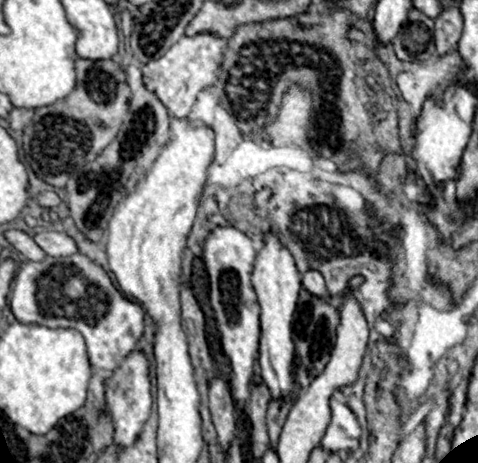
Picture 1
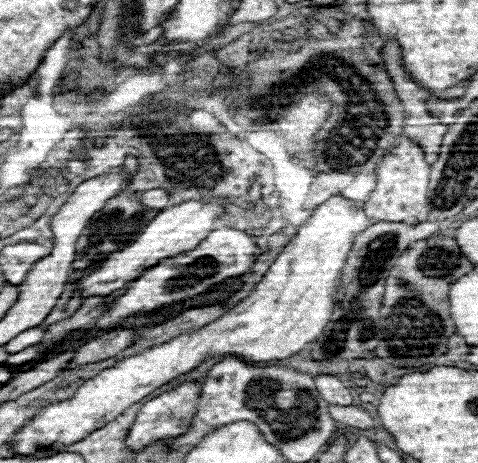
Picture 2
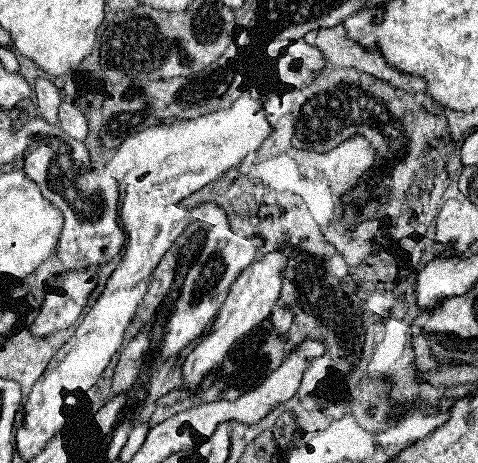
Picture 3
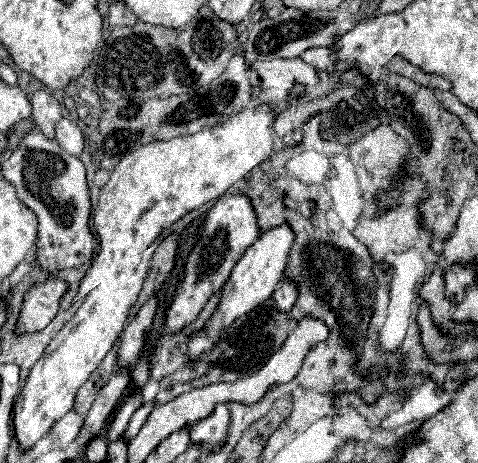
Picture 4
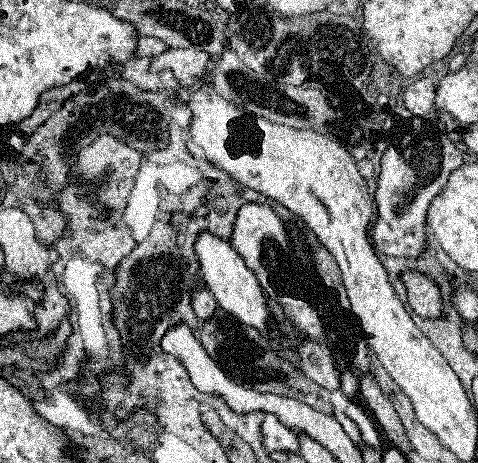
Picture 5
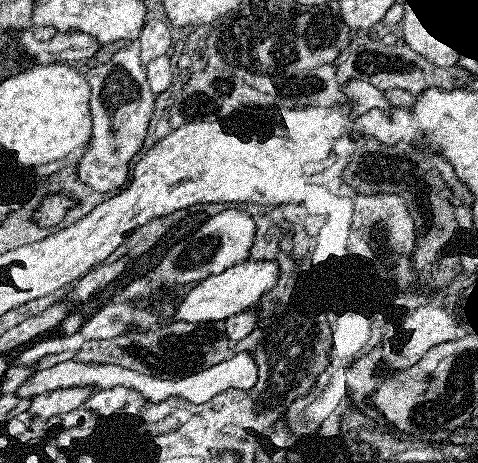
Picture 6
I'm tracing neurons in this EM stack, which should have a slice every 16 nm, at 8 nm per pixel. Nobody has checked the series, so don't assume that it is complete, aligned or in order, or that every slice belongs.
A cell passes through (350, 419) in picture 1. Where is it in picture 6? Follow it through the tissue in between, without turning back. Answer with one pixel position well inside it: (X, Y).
(104, 404)

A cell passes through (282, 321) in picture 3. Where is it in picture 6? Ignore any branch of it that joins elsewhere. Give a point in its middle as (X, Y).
(240, 326)

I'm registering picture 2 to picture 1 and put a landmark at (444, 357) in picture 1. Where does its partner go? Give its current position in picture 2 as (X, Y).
(18, 135)

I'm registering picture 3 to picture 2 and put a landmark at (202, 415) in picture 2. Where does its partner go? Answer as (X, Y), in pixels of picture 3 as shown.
(66, 264)

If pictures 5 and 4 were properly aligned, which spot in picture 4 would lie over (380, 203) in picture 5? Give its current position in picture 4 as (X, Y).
(84, 214)

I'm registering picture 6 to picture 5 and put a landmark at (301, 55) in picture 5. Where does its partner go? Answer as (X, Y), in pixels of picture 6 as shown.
(269, 31)

